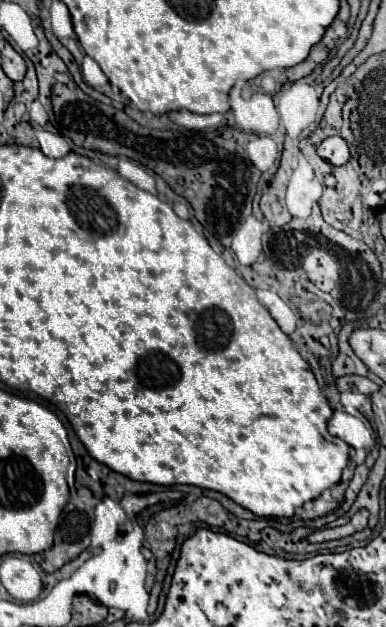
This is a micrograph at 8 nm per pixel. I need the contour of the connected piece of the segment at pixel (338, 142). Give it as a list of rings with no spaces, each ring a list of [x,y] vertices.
[[[329,136],[319,144],[317,154],[333,166],[343,166],[349,160],[349,146],[341,136]]]

